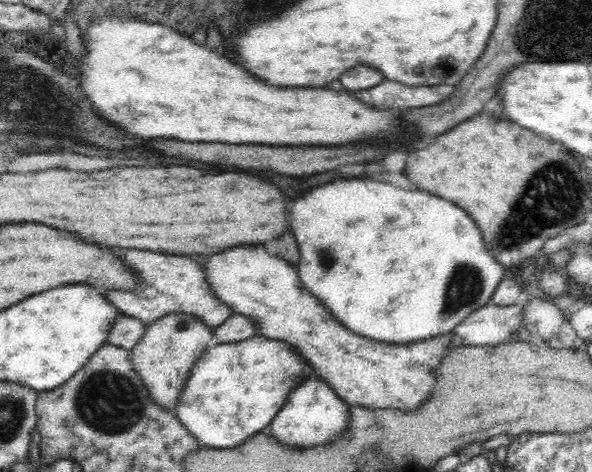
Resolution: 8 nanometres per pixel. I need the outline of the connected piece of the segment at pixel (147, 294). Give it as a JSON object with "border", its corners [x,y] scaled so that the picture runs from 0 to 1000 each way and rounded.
{"border":[[[198,530],[198,542],[208,551],[206,557],[216,572],[233,589],[233,600],[226,612],[176,614],[174,625],[184,638],[184,644],[189,644],[208,665],[233,674],[240,684],[250,689],[280,665],[323,663],[323,667],[340,676],[356,699],[377,686],[380,676],[397,665],[390,659],[390,653],[363,631],[360,617],[346,593],[341,564],[333,559],[329,551],[316,547],[316,542],[285,542],[285,538],[265,538],[265,534],[255,534],[255,530]]]}

